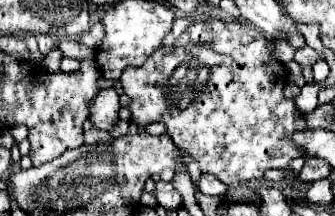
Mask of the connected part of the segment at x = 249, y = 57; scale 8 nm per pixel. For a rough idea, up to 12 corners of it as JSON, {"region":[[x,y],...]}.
{"region":[[194,24],[122,88],[228,188],[300,156],[286,68]]}

